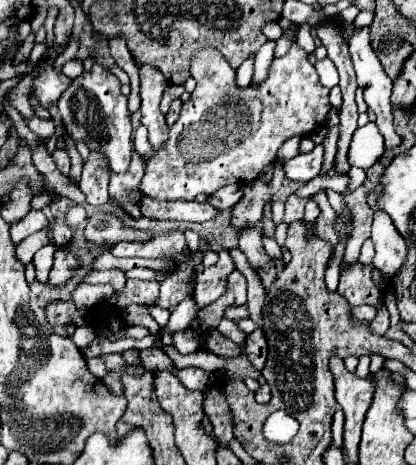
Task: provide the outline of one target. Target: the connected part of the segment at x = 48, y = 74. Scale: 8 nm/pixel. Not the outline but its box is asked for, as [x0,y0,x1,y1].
[32,66,70,108]

